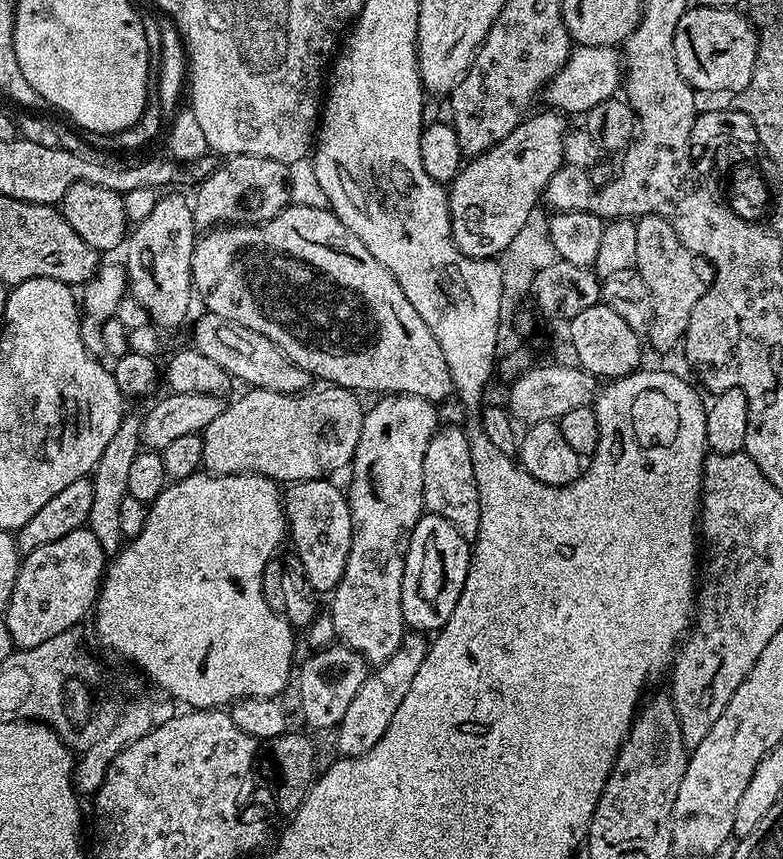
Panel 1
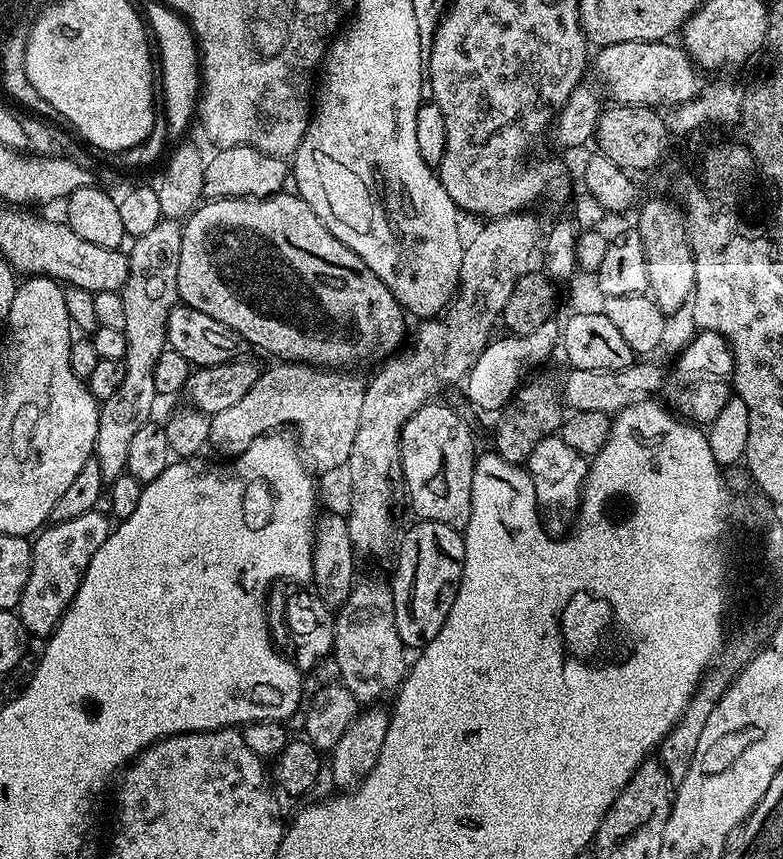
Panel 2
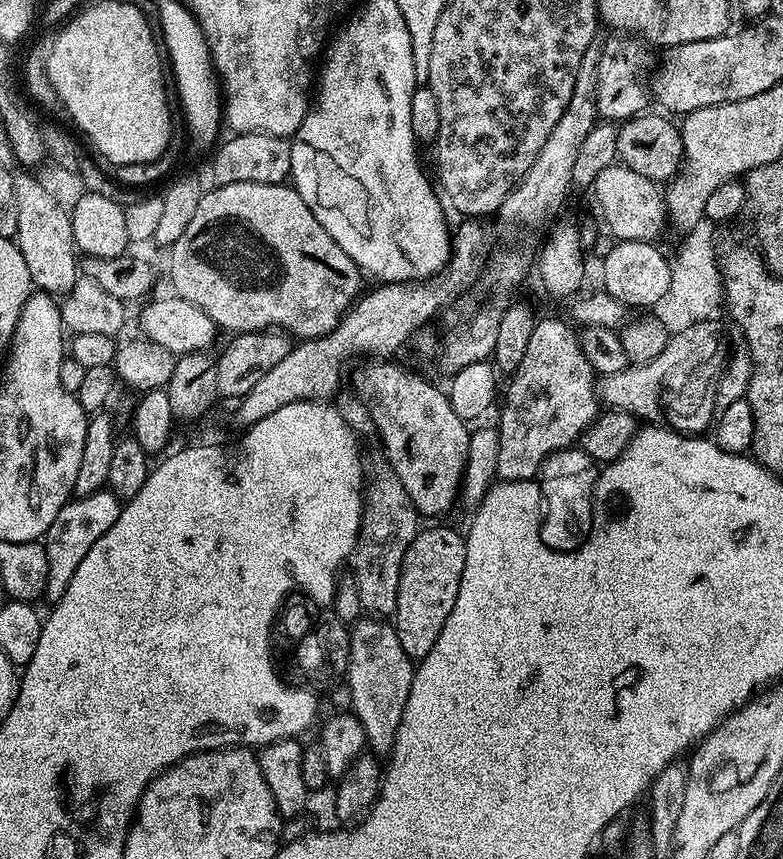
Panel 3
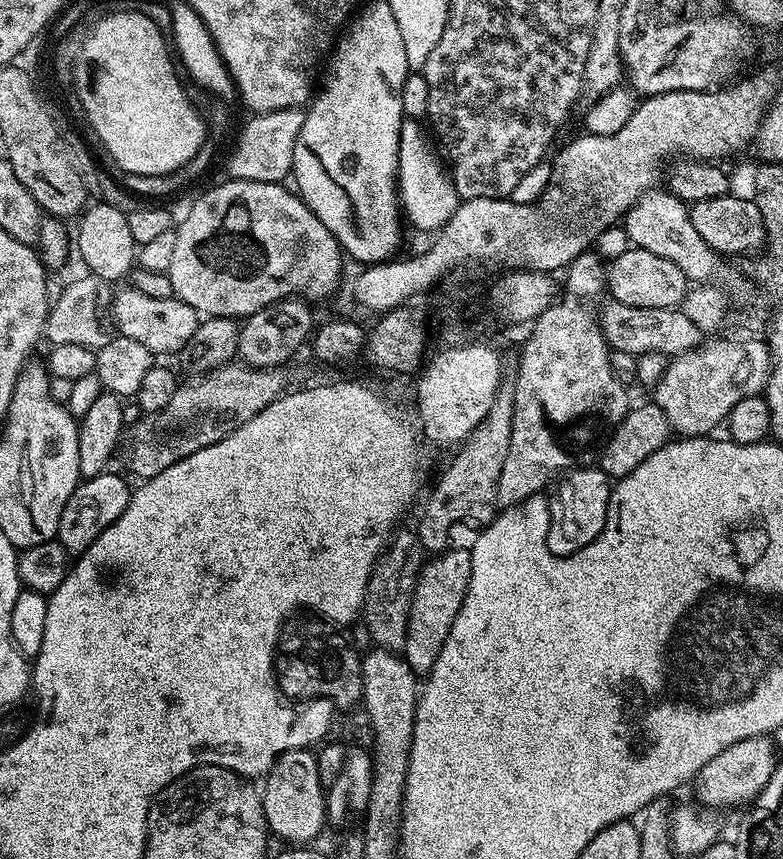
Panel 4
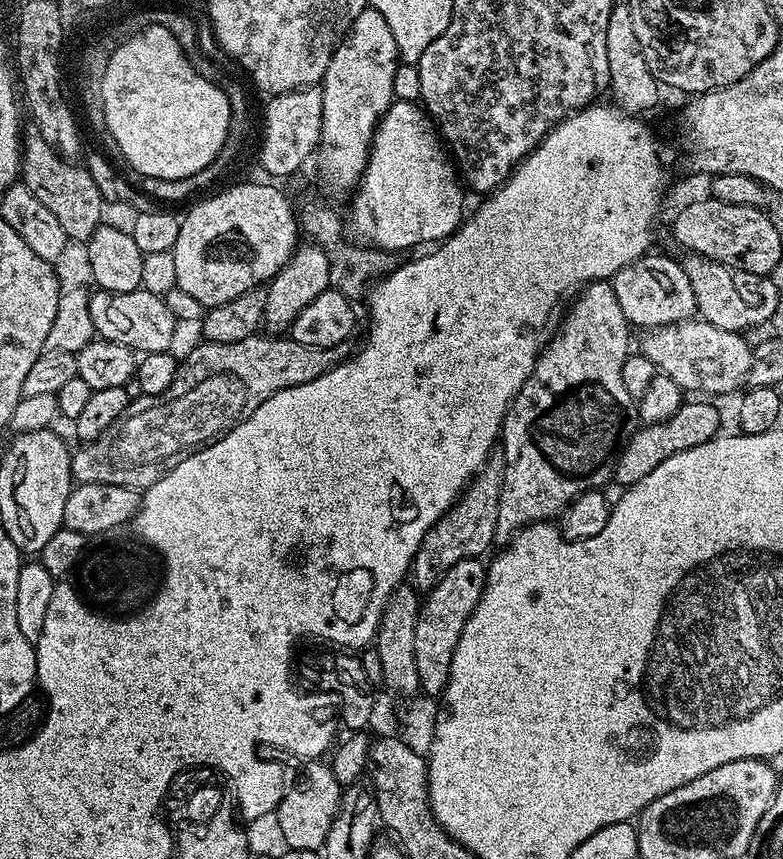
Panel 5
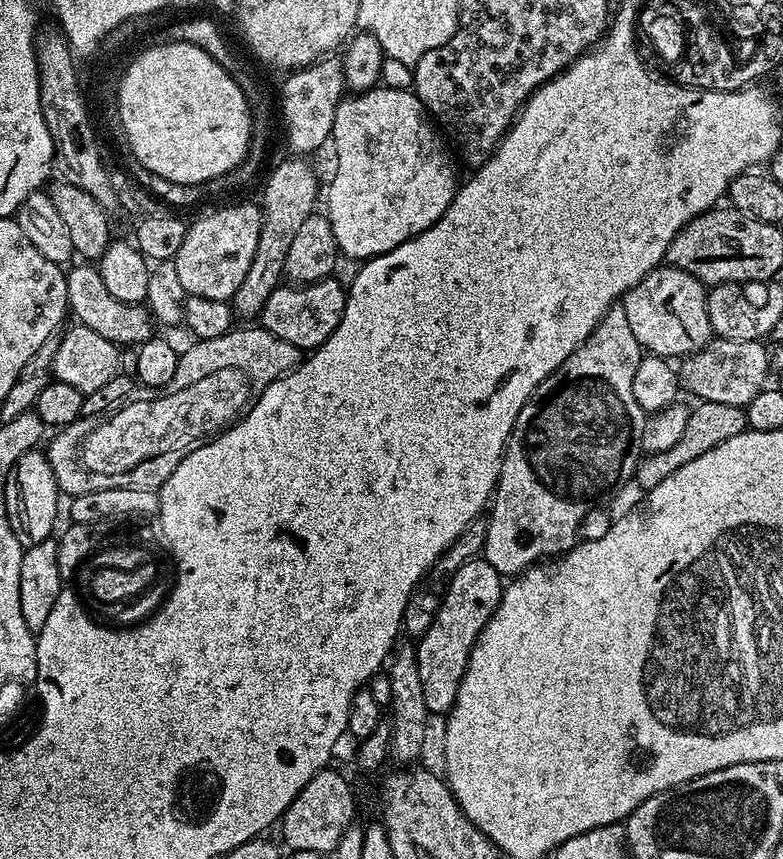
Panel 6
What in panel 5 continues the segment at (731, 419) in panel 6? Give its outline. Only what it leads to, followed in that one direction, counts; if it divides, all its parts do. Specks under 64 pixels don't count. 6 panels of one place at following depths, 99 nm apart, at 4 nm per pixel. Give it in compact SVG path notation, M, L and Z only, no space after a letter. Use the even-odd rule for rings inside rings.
M685 402L664 423L649 424L637 427L637 429L636 433L633 431L627 437L627 440L629 439L628 445L626 445L626 440L614 460L614 465L616 464L616 480L620 483L620 486L638 482L642 478L646 478L646 474L650 474L650 470L654 470L654 466L666 462L666 458L670 458L674 454L682 454L682 450L690 450L694 446L702 446L702 442L712 440L721 431L720 412L712 404Z

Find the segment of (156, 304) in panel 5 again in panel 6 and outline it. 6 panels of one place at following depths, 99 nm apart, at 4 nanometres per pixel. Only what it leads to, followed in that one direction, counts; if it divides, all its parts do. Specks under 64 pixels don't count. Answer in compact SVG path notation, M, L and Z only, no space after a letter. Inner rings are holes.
M80 262L80 265L67 271L67 298L69 311L77 323L97 331L102 338L114 342L117 346L133 344L139 346L153 337L154 320L145 305L120 302L103 285L99 269L92 264Z

